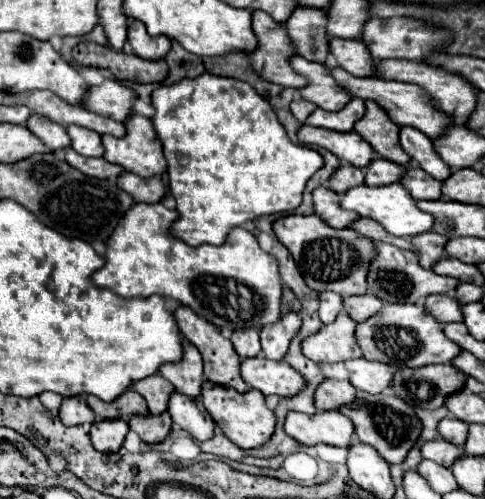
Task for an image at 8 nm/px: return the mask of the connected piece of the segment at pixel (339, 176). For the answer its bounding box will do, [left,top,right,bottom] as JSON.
[331,164,365,194]

